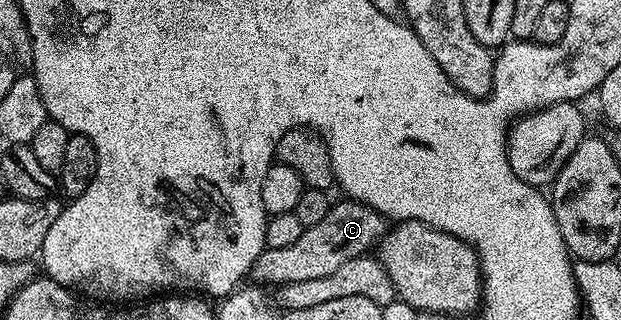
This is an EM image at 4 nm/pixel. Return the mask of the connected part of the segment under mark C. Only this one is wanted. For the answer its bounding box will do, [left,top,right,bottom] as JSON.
[249,197,387,285]

